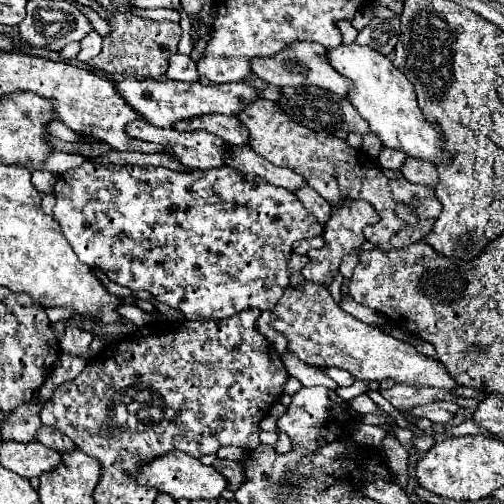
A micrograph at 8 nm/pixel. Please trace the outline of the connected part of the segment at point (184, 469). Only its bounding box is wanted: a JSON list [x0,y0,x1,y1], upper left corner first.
[139,451,227,499]

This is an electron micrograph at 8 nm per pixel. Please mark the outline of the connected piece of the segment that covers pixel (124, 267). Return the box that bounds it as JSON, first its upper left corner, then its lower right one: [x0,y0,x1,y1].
[53,159,323,319]

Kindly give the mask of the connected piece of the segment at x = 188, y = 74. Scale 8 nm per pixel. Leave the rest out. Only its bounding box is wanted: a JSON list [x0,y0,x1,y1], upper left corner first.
[165,53,199,83]

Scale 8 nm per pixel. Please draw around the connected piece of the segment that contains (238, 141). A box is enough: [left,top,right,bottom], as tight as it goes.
[175,115,249,145]

